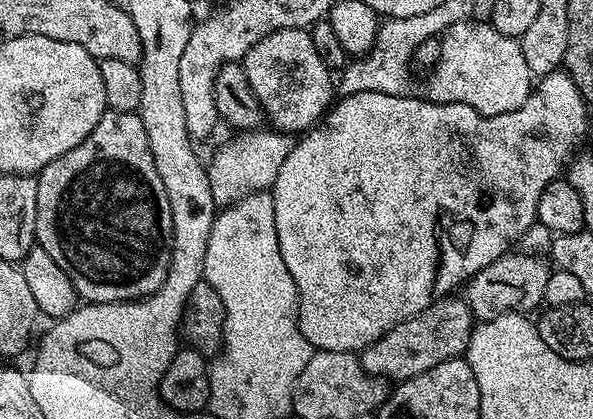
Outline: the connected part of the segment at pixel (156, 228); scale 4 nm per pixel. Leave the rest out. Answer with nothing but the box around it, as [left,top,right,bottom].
[37,112,173,304]

